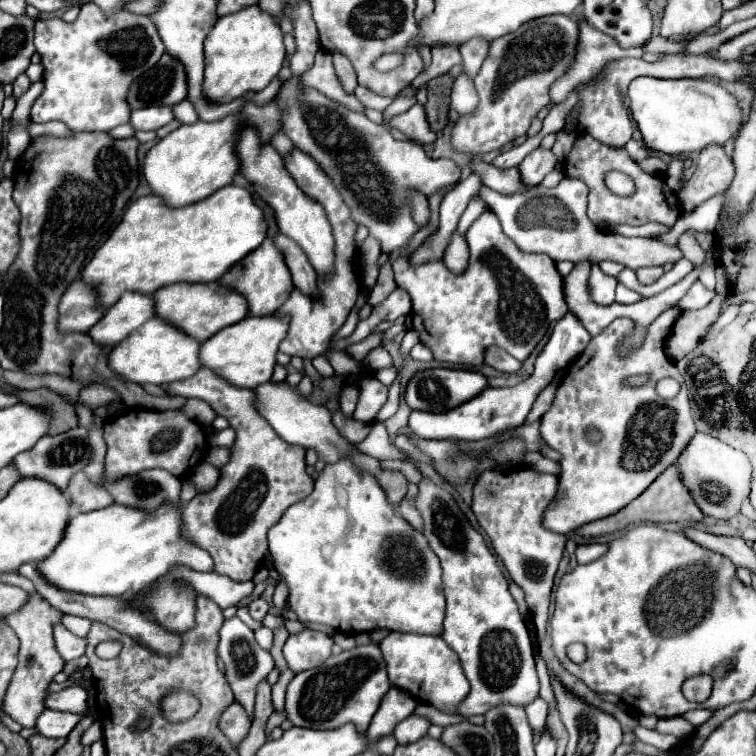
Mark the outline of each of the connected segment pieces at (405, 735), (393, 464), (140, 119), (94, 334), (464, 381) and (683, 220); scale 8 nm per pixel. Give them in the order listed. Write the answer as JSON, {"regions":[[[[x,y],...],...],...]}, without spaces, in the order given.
{"regions":[[[[411,714],[409,718],[405,718],[405,722],[397,724],[395,728],[395,740],[399,746],[405,746],[405,744],[413,744],[417,742],[419,738],[423,738],[427,734],[427,728],[431,726],[431,722],[427,718],[421,718],[421,716],[415,716]]],[[[385,460],[385,462],[381,462],[381,464],[385,464],[385,468],[393,468],[393,470],[401,470],[403,474],[405,474],[405,478],[409,480],[409,482],[413,482],[413,484],[419,484],[421,480],[423,480],[423,474],[411,464],[411,462],[397,462],[397,460]]],[[[151,106],[131,112],[131,124],[135,130],[157,130],[175,120],[171,106]]],[[[125,292],[113,308],[105,312],[105,316],[89,330],[89,336],[101,348],[115,346],[123,338],[127,338],[133,330],[137,330],[143,322],[153,316],[151,296],[141,296],[137,292]]],[[[433,368],[425,372],[417,372],[405,390],[405,402],[411,410],[419,412],[431,412],[431,414],[443,414],[449,412],[463,402],[475,398],[487,388],[487,378],[479,372],[469,372],[469,370],[447,370],[447,368]]],[[[723,194],[707,200],[701,206],[697,206],[691,214],[681,214],[673,226],[673,230],[669,234],[665,234],[665,236],[659,236],[659,238],[665,240],[667,244],[675,244],[679,240],[679,236],[689,228],[691,230],[709,230],[711,232],[719,222],[721,202],[723,202]]]]}

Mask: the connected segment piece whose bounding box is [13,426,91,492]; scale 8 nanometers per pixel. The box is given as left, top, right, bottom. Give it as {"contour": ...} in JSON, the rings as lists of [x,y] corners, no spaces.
{"contour":[[[77,426],[77,428],[57,434],[57,436],[43,436],[31,450],[17,454],[13,460],[13,466],[17,468],[21,478],[39,478],[39,480],[51,482],[61,492],[65,492],[67,482],[73,478],[73,474],[77,474],[79,470],[85,468],[85,464],[91,456],[87,436],[89,436],[89,430],[83,426]]]}

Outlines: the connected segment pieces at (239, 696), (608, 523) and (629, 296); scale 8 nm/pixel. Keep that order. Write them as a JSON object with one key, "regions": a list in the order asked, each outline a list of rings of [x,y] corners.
{"regions":[[[[237,616],[223,622],[223,626],[219,630],[219,648],[217,648],[217,652],[219,652],[219,656],[225,664],[225,678],[227,678],[229,686],[235,694],[235,700],[247,710],[249,716],[253,716],[257,686],[275,668],[273,656],[255,642],[253,632],[249,628],[245,628],[245,624],[241,624],[241,620],[237,620]]],[[[669,466],[641,496],[637,496],[637,498],[635,498],[631,504],[627,504],[623,510],[619,510],[617,514],[611,514],[611,516],[607,516],[607,518],[601,518],[601,520],[583,524],[581,528],[575,530],[575,534],[579,534],[579,536],[611,534],[611,532],[617,532],[617,530],[621,530],[623,526],[633,524],[633,522],[657,522],[657,524],[661,524],[661,522],[699,522],[699,520],[703,520],[703,514],[701,514],[699,508],[693,504],[693,500],[691,500],[691,496],[689,496],[689,490],[681,484],[675,466]]],[[[617,284],[616,302],[621,304],[633,304],[633,302],[639,302],[639,300],[641,300],[641,294],[629,290],[629,288],[623,286],[623,284]]]]}

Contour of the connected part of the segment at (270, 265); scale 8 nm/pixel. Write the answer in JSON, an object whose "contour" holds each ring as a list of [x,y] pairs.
{"contour":[[[265,238],[259,248],[255,248],[243,260],[233,264],[217,282],[223,284],[225,288],[231,288],[231,290],[239,292],[241,296],[245,296],[249,316],[271,316],[287,300],[287,296],[293,288],[293,282],[291,282],[289,270],[285,268],[283,256],[277,254],[277,248],[271,238]]]}

